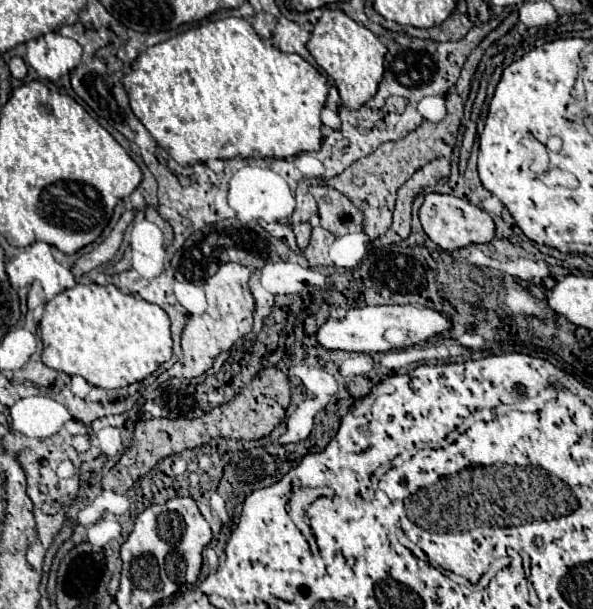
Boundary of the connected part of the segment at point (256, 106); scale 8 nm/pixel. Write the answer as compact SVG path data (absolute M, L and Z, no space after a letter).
M224 18L224 20L218 20L218 22L208 22L208 24L186 30L186 32L166 40L166 42L160 42L160 44L148 48L146 52L142 52L136 58L136 62L132 66L132 72L122 78L122 84L124 84L126 92L128 92L128 96L130 96L130 90L132 90L132 112L146 126L146 130L154 136L154 140L180 166L192 166L192 164L208 162L208 160L214 160L214 158L224 158L226 160L226 158L236 158L236 156L240 156L240 158L290 158L290 156L296 156L300 152L316 152L320 148L320 142L322 142L320 110L324 108L324 102L326 102L328 90L330 90L330 84L328 84L326 76L322 76L302 56L280 52L270 42L264 42L254 32L250 22L246 22L244 18Z

